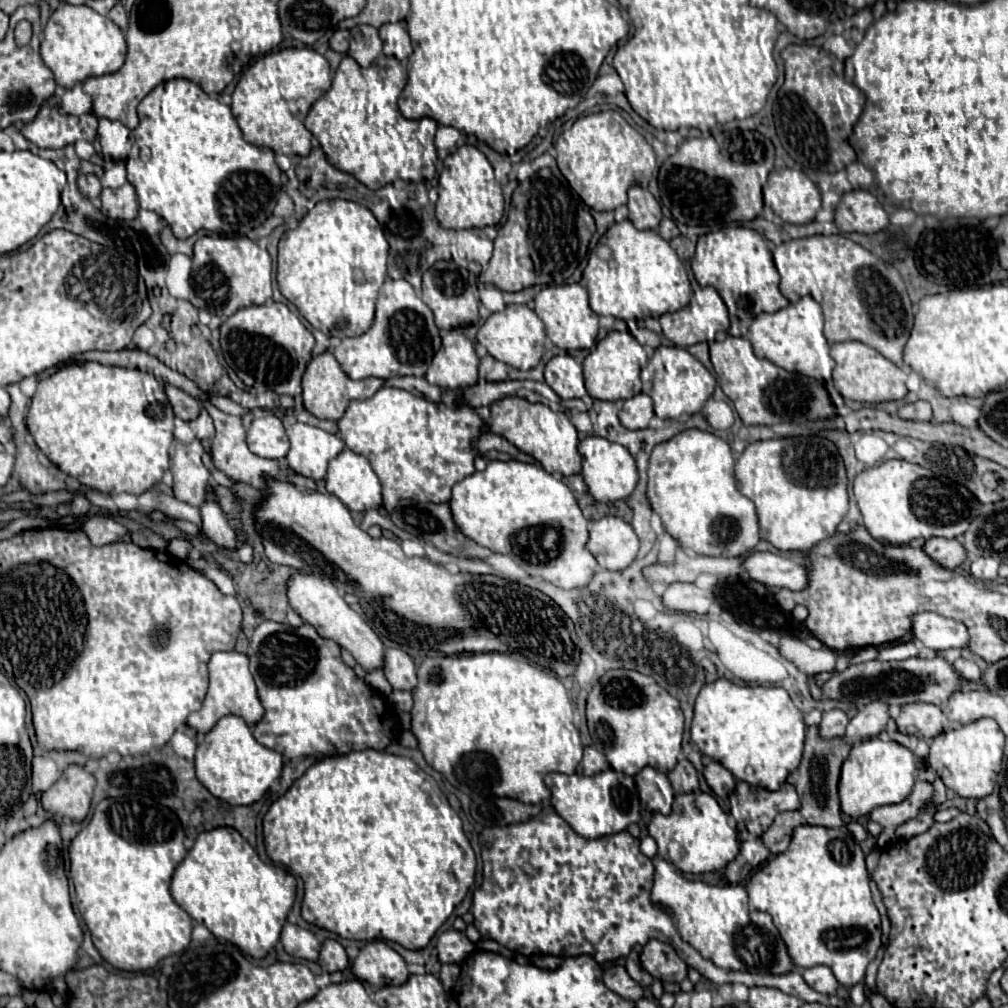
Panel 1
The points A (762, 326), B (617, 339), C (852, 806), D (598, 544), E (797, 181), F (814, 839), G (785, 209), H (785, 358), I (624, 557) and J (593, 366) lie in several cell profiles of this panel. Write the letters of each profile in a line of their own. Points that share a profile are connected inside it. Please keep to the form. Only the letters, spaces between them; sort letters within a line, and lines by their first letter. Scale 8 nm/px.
A H
B J
C
D I
E G
F

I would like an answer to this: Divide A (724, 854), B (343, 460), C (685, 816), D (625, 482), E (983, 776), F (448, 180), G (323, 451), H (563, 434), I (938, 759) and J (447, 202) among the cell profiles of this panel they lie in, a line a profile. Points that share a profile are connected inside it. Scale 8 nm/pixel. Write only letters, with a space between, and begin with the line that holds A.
A C
B
D
E I
F J
G
H

